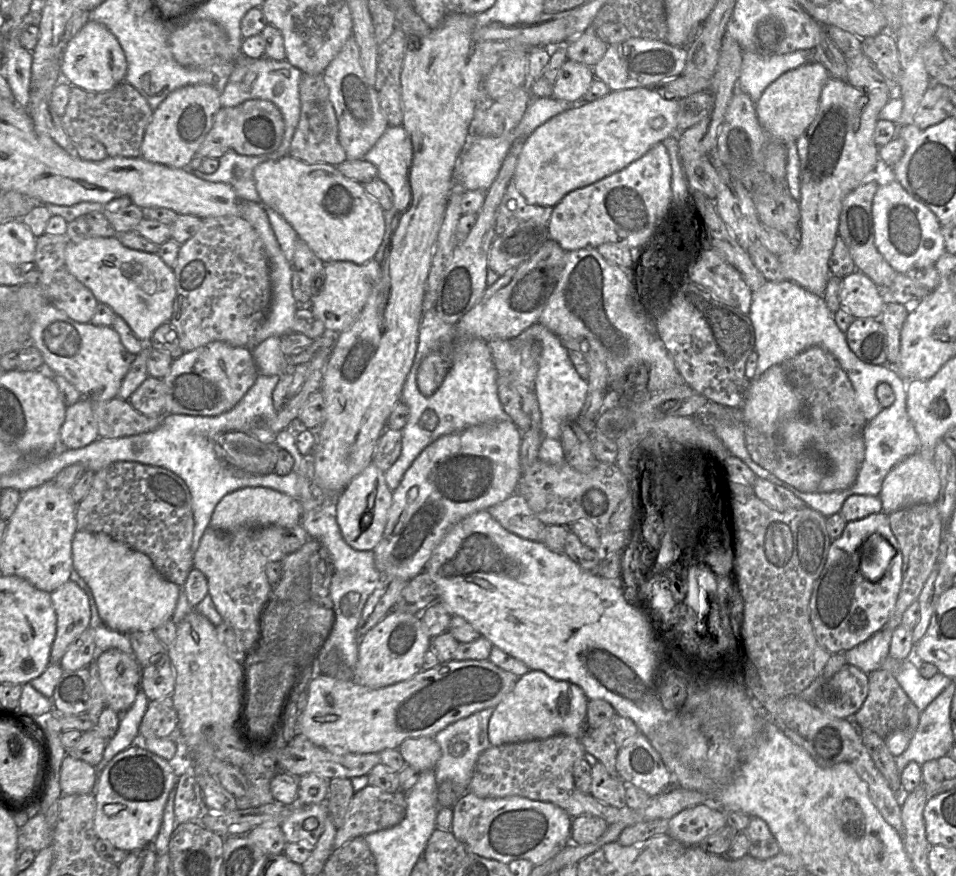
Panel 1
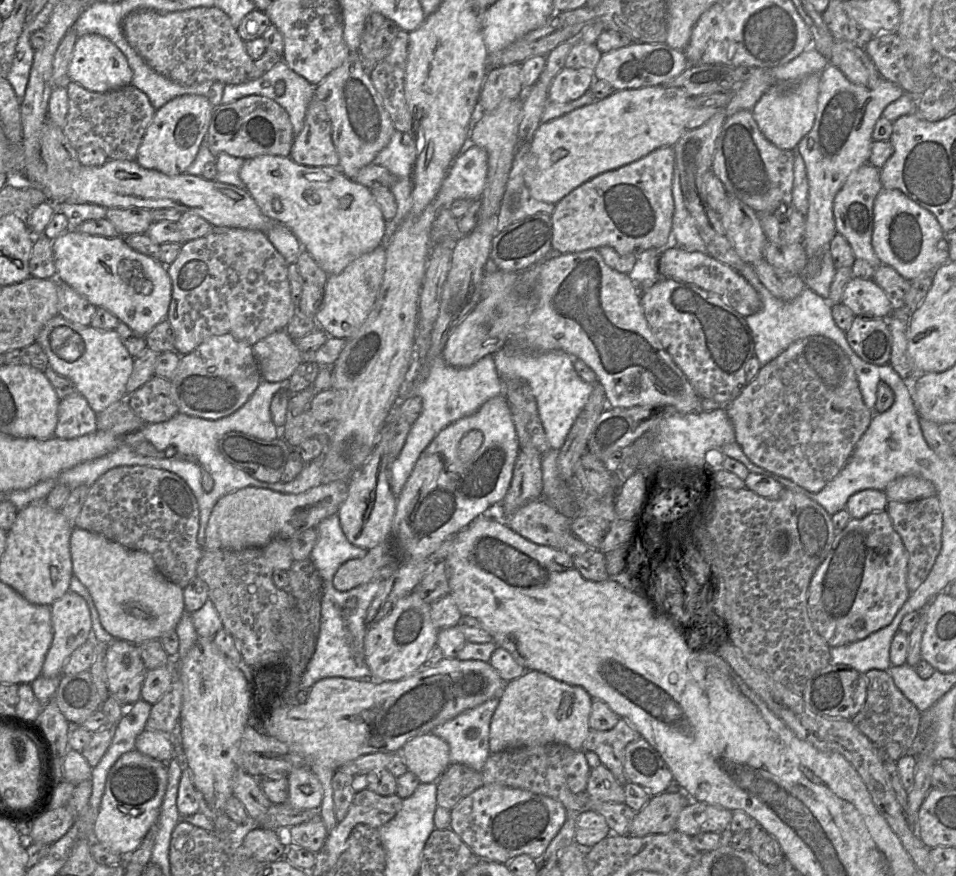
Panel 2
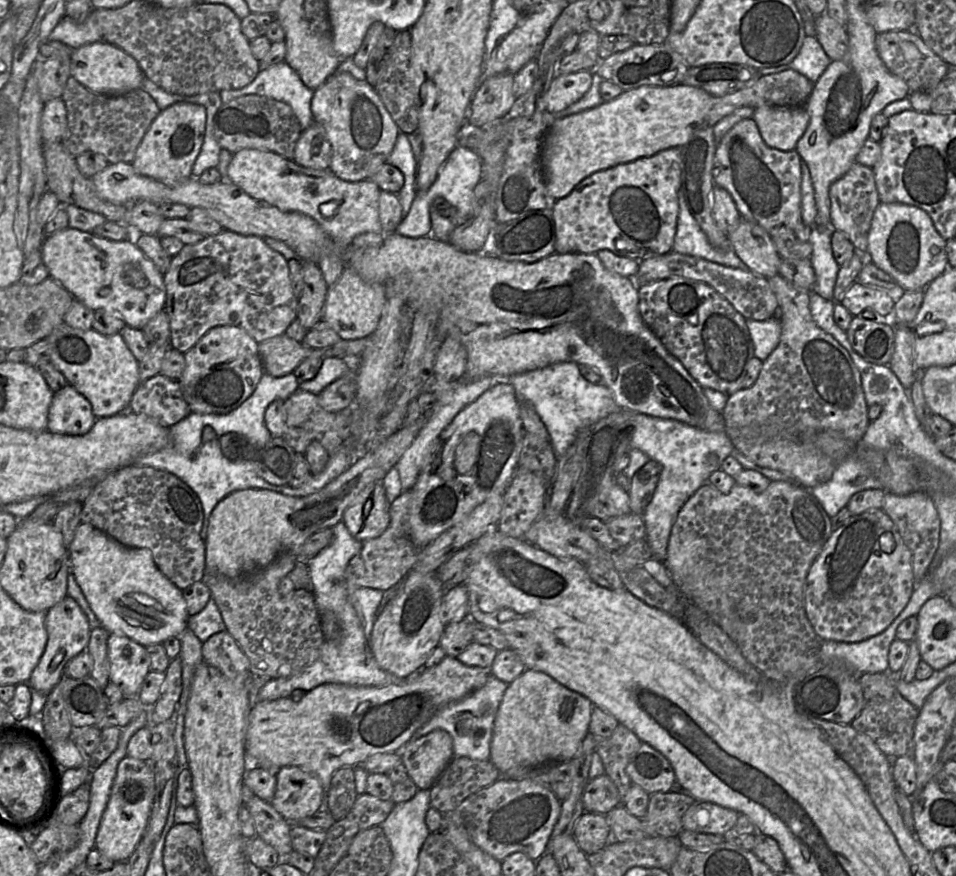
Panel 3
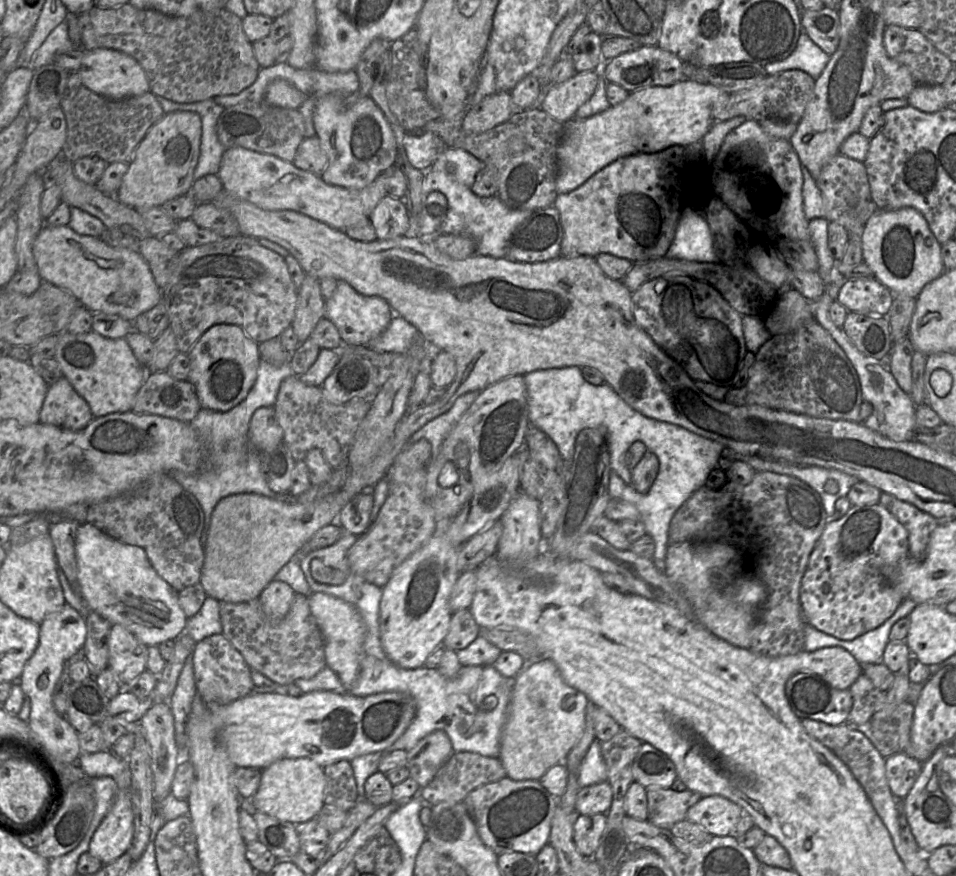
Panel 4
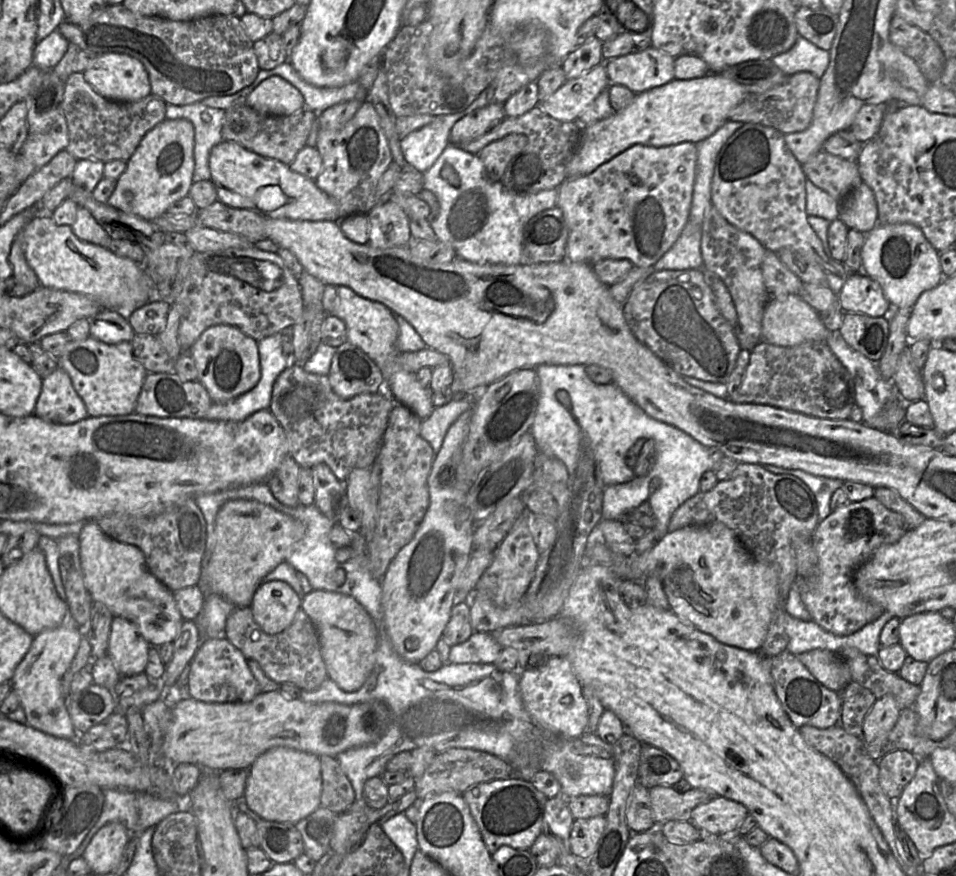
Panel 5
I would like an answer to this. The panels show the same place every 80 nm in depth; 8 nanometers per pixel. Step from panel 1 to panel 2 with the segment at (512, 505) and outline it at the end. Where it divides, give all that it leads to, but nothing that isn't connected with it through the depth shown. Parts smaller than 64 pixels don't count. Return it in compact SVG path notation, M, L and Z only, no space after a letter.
M544 499L534 500L512 515L506 515L503 506L492 505L491 517L504 522L509 528L529 541L563 550L567 538L572 534L571 520L567 519Z

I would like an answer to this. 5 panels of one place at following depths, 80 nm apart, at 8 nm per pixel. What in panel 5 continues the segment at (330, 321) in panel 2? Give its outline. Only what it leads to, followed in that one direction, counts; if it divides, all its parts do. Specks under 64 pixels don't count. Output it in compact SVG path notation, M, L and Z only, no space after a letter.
M337 286L337 298L331 314L345 323L347 341L363 350L381 370L385 390L395 404L407 407L421 420L428 418L434 409L430 390L419 383L416 373L403 369L398 363L401 354L396 346L399 326L394 313L384 304L363 298L347 286Z

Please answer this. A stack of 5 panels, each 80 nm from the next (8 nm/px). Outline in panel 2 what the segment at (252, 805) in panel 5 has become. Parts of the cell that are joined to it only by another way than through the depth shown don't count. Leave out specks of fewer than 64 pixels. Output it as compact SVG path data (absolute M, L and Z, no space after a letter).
M297 768L288 774L289 792L285 803L299 810L319 810L323 788L309 768Z

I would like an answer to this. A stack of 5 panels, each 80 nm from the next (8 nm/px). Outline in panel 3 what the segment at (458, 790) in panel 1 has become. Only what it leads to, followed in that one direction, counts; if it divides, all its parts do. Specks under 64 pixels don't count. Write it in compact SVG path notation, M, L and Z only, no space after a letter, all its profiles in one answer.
M491 674L481 688L441 709L414 733L412 739L420 738L434 730L444 730L453 740L454 757L489 760L494 720L508 685Z

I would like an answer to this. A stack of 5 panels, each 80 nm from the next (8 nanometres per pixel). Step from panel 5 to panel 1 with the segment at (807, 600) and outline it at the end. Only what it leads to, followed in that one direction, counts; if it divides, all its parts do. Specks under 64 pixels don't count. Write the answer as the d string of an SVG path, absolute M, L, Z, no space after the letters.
M884 511L847 522L842 535L831 544L825 566L814 583L810 621L818 643L831 654L844 653L881 631L896 607L903 581L903 553Z

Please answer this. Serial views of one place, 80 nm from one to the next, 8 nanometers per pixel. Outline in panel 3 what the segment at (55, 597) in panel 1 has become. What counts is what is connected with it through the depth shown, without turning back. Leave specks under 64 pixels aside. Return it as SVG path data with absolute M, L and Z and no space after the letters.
M69 596L54 605L45 614L48 639L45 650L31 673L28 685L32 690L48 695L63 677L68 662L86 650L92 629L81 607Z

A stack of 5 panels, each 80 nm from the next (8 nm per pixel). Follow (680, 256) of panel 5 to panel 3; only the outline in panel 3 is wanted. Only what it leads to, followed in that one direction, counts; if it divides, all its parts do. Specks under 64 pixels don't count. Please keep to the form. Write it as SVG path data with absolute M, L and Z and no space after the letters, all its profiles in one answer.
M682 187L678 193L679 214L672 250L732 268L748 269L735 251L713 247L686 205Z

